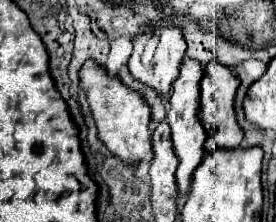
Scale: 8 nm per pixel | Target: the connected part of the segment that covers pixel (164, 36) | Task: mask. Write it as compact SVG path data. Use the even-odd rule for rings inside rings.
M171 26L148 29L141 32L139 36L133 36L133 54L129 58L129 70L135 80L153 86L161 96L167 96L173 80L177 78L179 64L185 56L185 50L187 50L187 42L183 38L181 28ZM149 66L165 66L165 72L157 72Z

